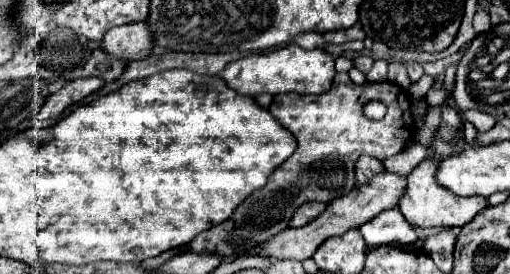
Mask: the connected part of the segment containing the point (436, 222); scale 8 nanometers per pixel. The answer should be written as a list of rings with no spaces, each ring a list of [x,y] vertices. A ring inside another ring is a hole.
[[[433,155],[433,159],[431,157],[425,159],[425,163],[421,163],[421,167],[417,167],[417,171],[413,171],[407,177],[407,187],[405,187],[405,193],[401,195],[401,199],[397,203],[397,209],[403,213],[407,223],[413,225],[413,227],[423,227],[423,229],[429,229],[429,227],[455,227],[455,225],[463,227],[483,207],[487,207],[485,199],[481,199],[477,195],[465,199],[465,197],[453,195],[453,191],[439,185],[437,179],[435,179],[435,171],[439,169],[441,161],[443,161],[443,157]]]

